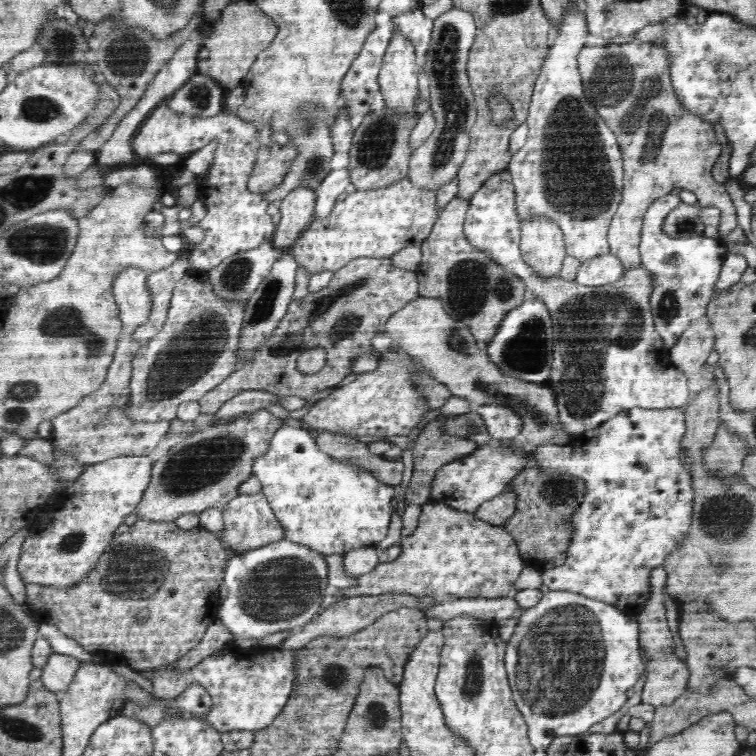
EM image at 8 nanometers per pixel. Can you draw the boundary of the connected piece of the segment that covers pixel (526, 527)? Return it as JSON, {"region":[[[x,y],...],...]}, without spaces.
{"region":[[[532,466],[522,469],[509,483],[507,488],[516,495],[516,512],[503,526],[521,546],[524,562],[539,571],[564,564],[575,531],[569,520],[583,501],[584,481],[559,472],[543,474],[539,466]]]}

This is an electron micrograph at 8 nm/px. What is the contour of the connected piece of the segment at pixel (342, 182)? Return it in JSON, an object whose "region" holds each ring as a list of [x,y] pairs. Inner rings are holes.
{"region":[[[348,167],[338,170],[332,169],[328,172],[328,176],[320,182],[320,186],[315,191],[317,199],[313,221],[326,219],[334,209],[338,196],[353,189],[349,176]]]}

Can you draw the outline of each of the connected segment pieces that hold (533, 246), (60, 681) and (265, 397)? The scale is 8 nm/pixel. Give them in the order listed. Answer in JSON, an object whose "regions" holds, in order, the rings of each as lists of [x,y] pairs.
{"regions":[[[[546,217],[522,224],[520,251],[523,261],[540,279],[558,277],[567,256],[562,230]]],[[[58,653],[50,654],[48,662],[42,668],[41,681],[47,690],[59,695],[68,690],[68,686],[74,680],[74,674],[78,668],[85,664],[72,655]]],[[[244,390],[236,394],[234,398],[230,398],[228,402],[224,402],[214,419],[232,418],[239,414],[259,411],[265,409],[266,406],[274,406],[278,402],[280,402],[278,395],[264,390]]]]}

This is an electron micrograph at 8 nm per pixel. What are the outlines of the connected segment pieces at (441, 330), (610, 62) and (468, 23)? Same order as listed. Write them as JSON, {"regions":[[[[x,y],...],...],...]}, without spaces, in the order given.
{"regions":[[[[416,297],[396,311],[385,324],[395,349],[414,359],[434,380],[445,384],[453,396],[466,398],[472,405],[509,406],[522,419],[518,442],[530,445],[568,445],[574,435],[562,429],[556,395],[547,385],[512,378],[482,352],[474,335],[463,323],[454,320],[437,298]]],[[[638,40],[625,44],[608,43],[603,46],[584,46],[577,56],[577,65],[583,80],[584,95],[595,111],[606,120],[617,138],[623,158],[624,188],[618,210],[608,229],[610,253],[618,257],[625,271],[636,268],[641,263],[639,252],[644,216],[656,198],[670,194],[674,188],[692,191],[697,196],[700,207],[715,207],[721,211],[718,226],[719,240],[725,239],[737,228],[737,215],[724,183],[718,184],[712,177],[712,168],[722,154],[722,146],[716,138],[714,125],[700,115],[684,109],[676,97],[670,78],[670,55],[662,46],[653,42]]],[[[453,8],[433,20],[431,41],[423,69],[429,82],[428,103],[433,112],[435,127],[432,134],[422,142],[422,146],[412,152],[409,160],[407,178],[416,188],[437,191],[457,178],[466,160],[471,142],[469,131],[477,120],[477,106],[467,75],[469,52],[476,31],[475,18],[461,9]]]]}

